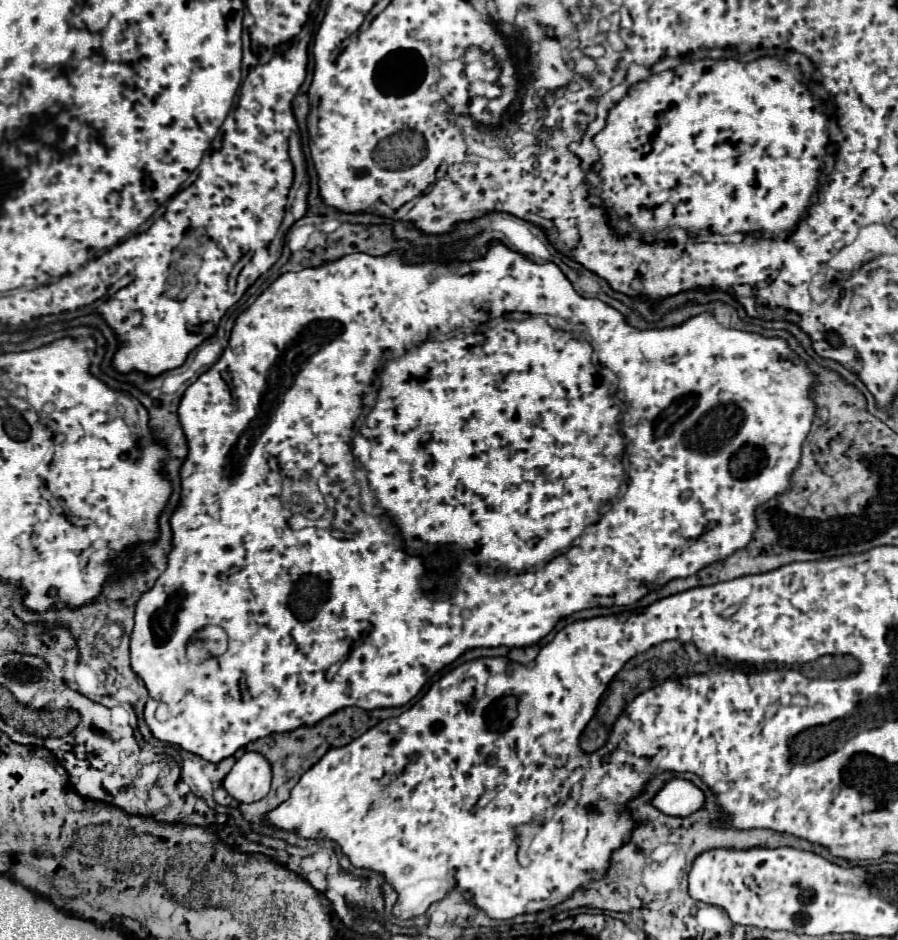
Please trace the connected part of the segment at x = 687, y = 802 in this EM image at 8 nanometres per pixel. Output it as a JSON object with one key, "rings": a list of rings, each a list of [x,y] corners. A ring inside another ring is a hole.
{"rings":[[[672,779],[652,799],[652,803],[666,815],[686,817],[704,805],[704,793],[692,781]]]}

